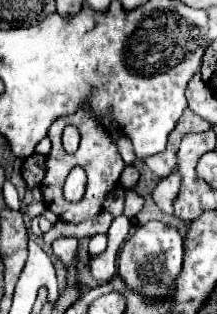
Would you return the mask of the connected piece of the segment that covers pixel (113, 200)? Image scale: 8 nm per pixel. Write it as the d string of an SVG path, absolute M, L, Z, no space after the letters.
M117 187L117 189L113 191L113 195L109 195L109 201L105 203L105 209L109 209L109 213L111 213L113 217L123 215L123 201L125 201L123 193L125 193L123 187Z

